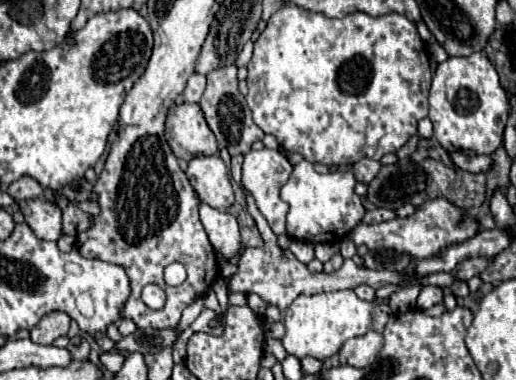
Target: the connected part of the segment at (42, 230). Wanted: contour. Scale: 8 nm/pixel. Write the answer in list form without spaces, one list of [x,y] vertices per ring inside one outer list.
[[[19,201],[19,209],[31,231],[43,241],[57,241],[61,237],[61,207],[43,201]]]

